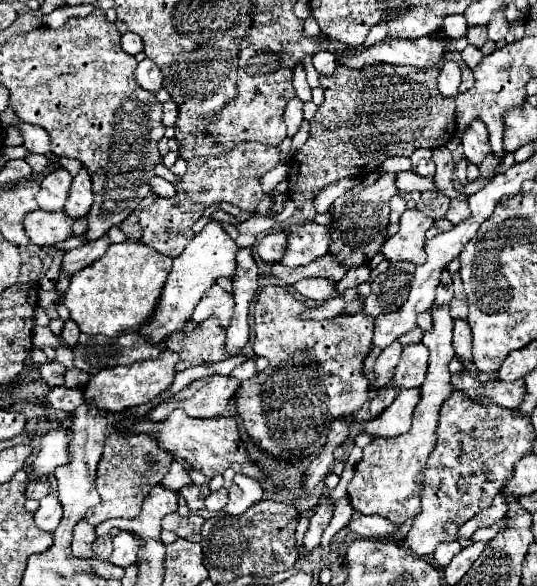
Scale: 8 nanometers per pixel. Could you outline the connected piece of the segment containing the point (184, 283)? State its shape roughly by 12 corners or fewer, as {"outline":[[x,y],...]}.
{"outline":[[210,221],[174,259],[162,303],[140,333],[164,339],[192,317],[238,245]]}

